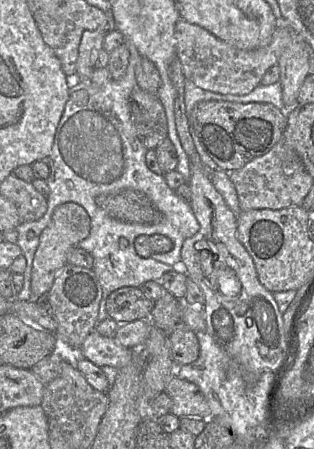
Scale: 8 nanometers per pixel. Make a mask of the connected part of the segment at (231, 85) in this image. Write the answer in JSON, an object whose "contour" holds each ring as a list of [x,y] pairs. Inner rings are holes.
{"contour":[[[181,18],[175,26],[176,54],[186,80],[197,87],[220,94],[246,95],[260,85],[263,75],[270,67],[278,64],[282,51],[291,41],[290,28],[292,27],[277,27],[269,44],[243,50]]]}

